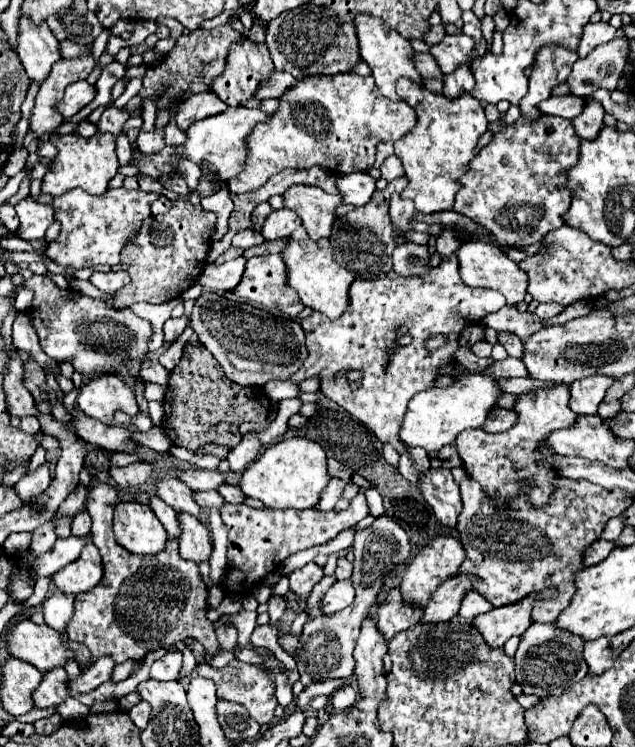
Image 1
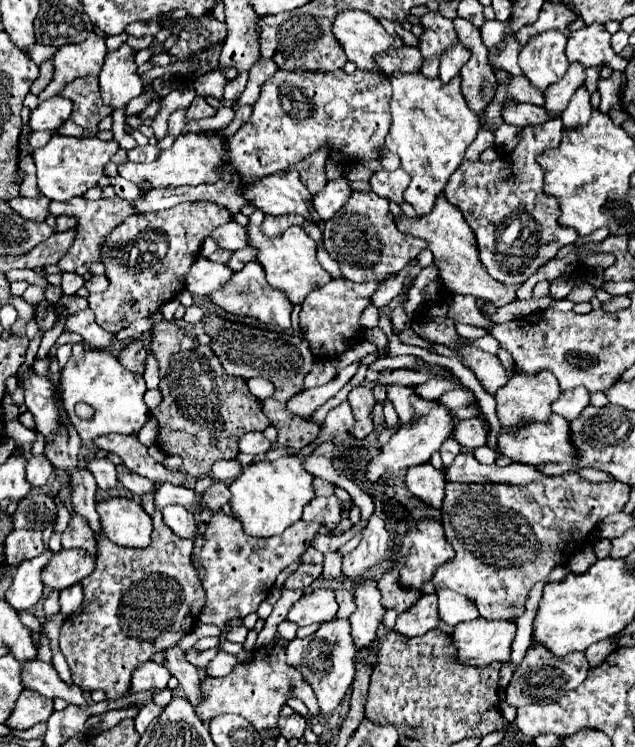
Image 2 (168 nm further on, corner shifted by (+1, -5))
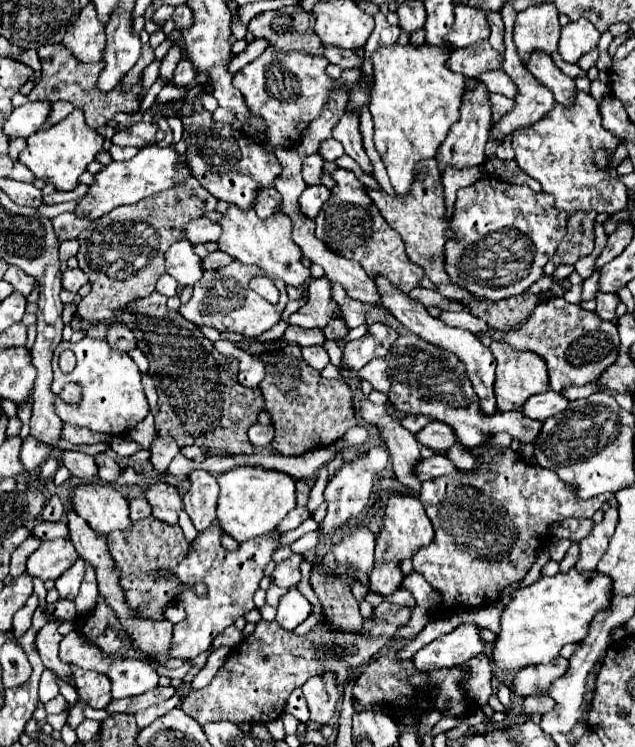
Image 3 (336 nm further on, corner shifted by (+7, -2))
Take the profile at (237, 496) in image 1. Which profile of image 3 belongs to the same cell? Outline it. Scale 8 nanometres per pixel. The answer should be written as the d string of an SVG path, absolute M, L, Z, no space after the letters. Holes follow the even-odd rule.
M192 471L188 475L190 489L184 495L184 509L190 515L194 527L206 529L216 519L216 501L218 501L218 481L208 471Z

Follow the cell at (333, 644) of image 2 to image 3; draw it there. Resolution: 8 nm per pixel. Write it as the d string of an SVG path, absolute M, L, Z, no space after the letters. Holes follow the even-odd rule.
M330 671L316 675L302 687L302 691L304 691L304 697L308 701L310 719L318 725L330 723L330 719L334 717L338 699L340 699L336 675Z

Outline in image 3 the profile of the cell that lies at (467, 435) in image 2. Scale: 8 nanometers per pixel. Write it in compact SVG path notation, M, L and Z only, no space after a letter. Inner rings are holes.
M432 421L416 435L420 437L422 445L434 449L436 453L446 453L450 447L454 447L458 443L454 429L446 423L440 423L440 421Z

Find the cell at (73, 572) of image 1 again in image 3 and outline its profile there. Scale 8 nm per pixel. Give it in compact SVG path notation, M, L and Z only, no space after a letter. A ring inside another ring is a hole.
M70 539L42 541L42 545L28 557L26 571L42 581L56 581L64 571L68 571L78 559L78 553Z

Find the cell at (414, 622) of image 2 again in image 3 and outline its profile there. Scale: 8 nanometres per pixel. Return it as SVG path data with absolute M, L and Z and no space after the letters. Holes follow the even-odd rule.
M384 601L382 605L374 607L374 615L372 619L366 621L364 629L360 631L360 635L344 635L344 633L332 633L324 623L318 623L310 633L306 635L294 635L292 631L282 629L278 623L268 623L268 621L258 621L256 623L256 631L248 637L244 637L230 653L230 657L226 659L226 663L218 669L216 677L212 679L212 683L204 689L190 689L186 691L184 699L182 699L182 711L190 717L194 717L200 725L206 725L210 721L220 721L220 719L228 719L232 723L268 723L278 719L284 713L284 703L288 699L288 695L296 689L302 687L310 677L320 675L324 671L334 671L338 681L346 681L348 677L352 677L354 669L368 663L370 659L374 659L374 655L388 647L392 637L396 635L396 631L400 627L404 627L412 617L412 609L410 607L400 607L394 605L390 601Z

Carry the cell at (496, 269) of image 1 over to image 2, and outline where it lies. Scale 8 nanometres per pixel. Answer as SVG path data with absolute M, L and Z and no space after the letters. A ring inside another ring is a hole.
M438 196L438 202L434 204L430 216L416 216L416 218L394 216L394 222L400 232L408 232L416 238L422 238L428 244L428 250L432 250L432 254L434 254L434 266L438 268L440 280L448 292L472 294L476 298L484 298L484 300L492 302L494 306L504 306L516 298L518 286L504 286L504 284L492 280L488 276L486 268L482 268L474 232L466 224L462 212L458 208L454 208L444 196Z

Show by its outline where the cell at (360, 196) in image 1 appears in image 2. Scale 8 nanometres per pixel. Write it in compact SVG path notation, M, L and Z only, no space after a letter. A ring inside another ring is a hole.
M346 176L332 180L324 186L322 192L314 196L314 210L320 214L322 220L328 220L346 204L346 200L350 198L350 192L352 190L348 186Z

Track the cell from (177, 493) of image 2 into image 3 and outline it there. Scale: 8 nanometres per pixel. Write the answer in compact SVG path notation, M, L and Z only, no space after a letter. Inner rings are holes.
M134 497L134 499L130 499L130 513L132 513L134 521L146 519L152 515L152 507L144 497Z

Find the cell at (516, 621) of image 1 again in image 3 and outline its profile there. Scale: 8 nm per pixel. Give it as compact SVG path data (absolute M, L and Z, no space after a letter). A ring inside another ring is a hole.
M474 623L460 625L454 631L424 645L412 659L416 669L434 671L440 667L454 667L484 653L488 643L480 637L480 627Z

